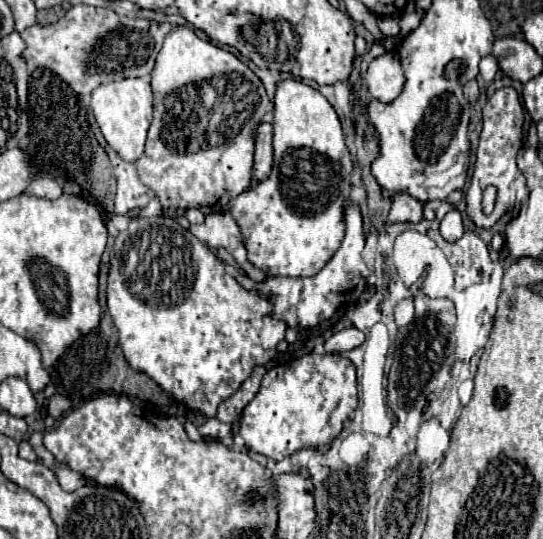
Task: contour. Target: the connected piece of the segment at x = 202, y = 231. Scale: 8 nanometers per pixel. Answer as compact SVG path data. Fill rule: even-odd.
M228 211L222 213L210 213L206 215L204 223L200 225L190 225L190 233L194 237L198 237L206 247L210 249L220 249L224 247L228 253L234 255L234 259L242 265L242 269L248 273L250 279L254 281L264 281L264 273L254 269L248 261L246 261L246 249L242 243L242 233L240 227L236 225L234 217Z

